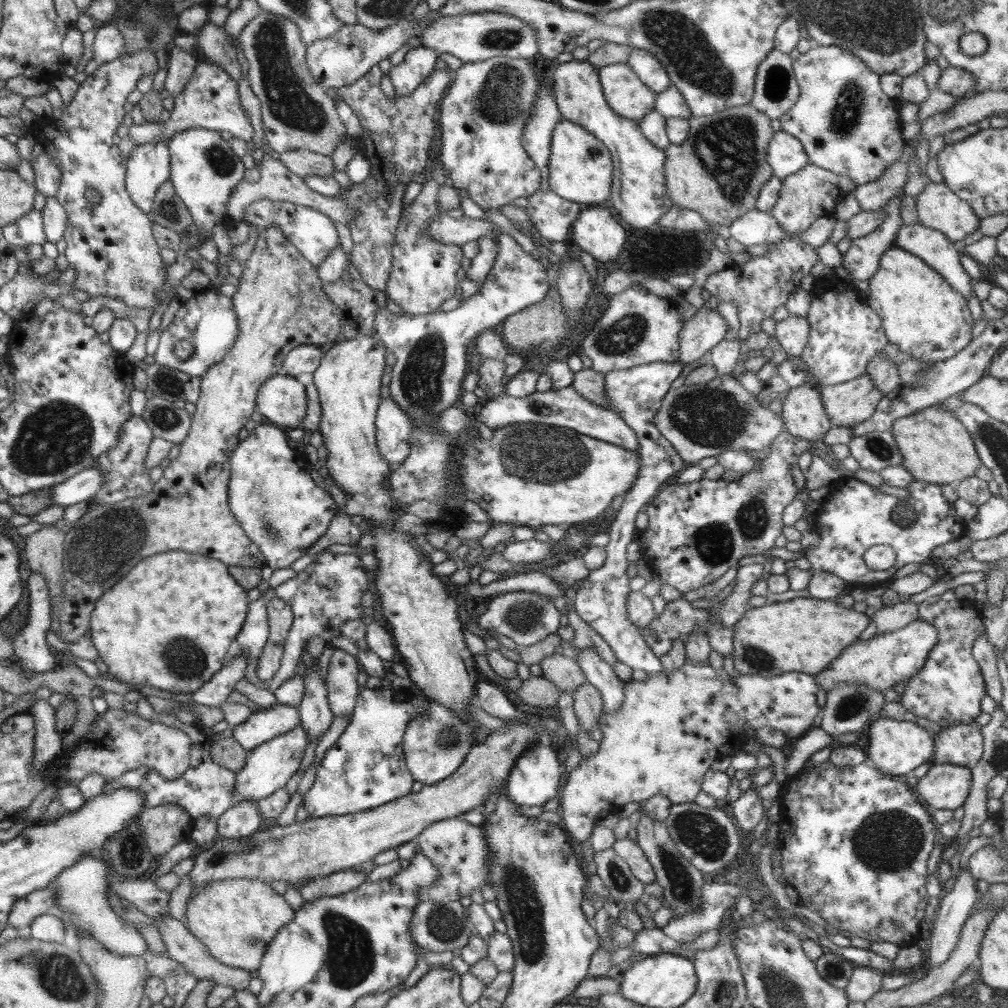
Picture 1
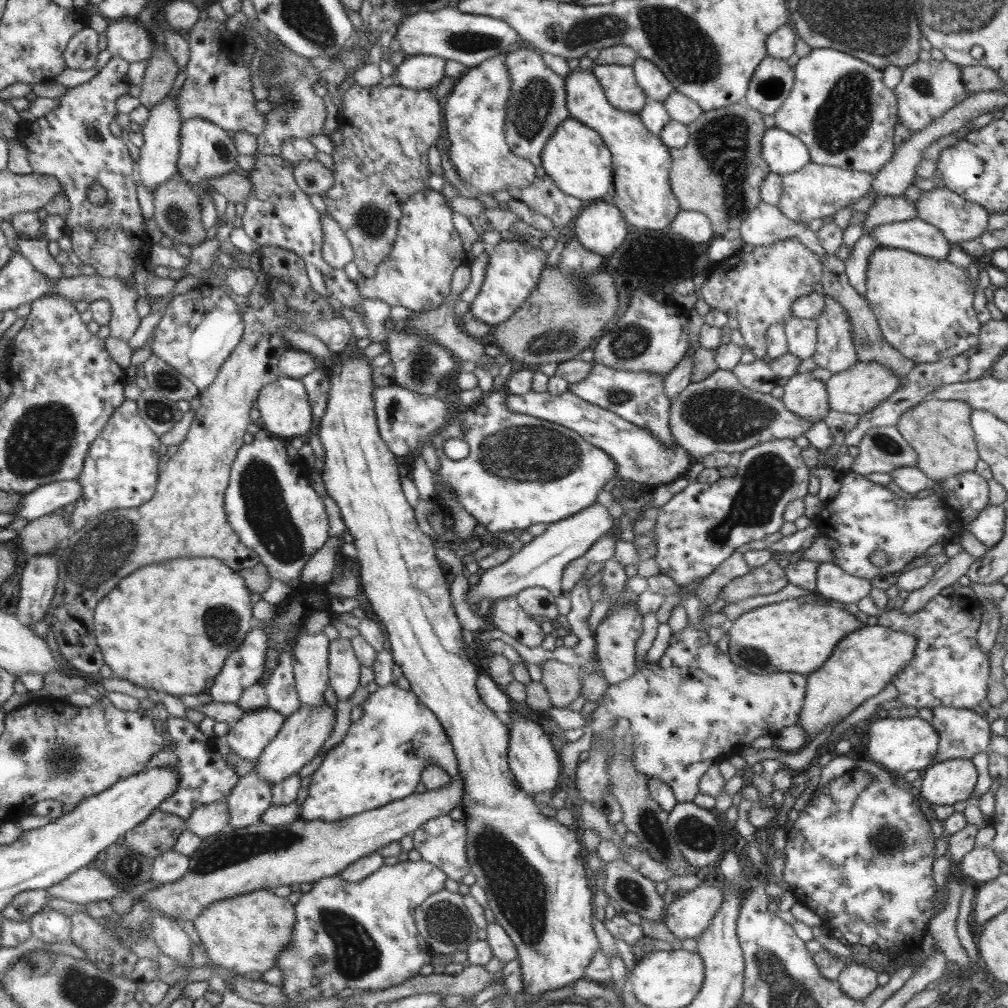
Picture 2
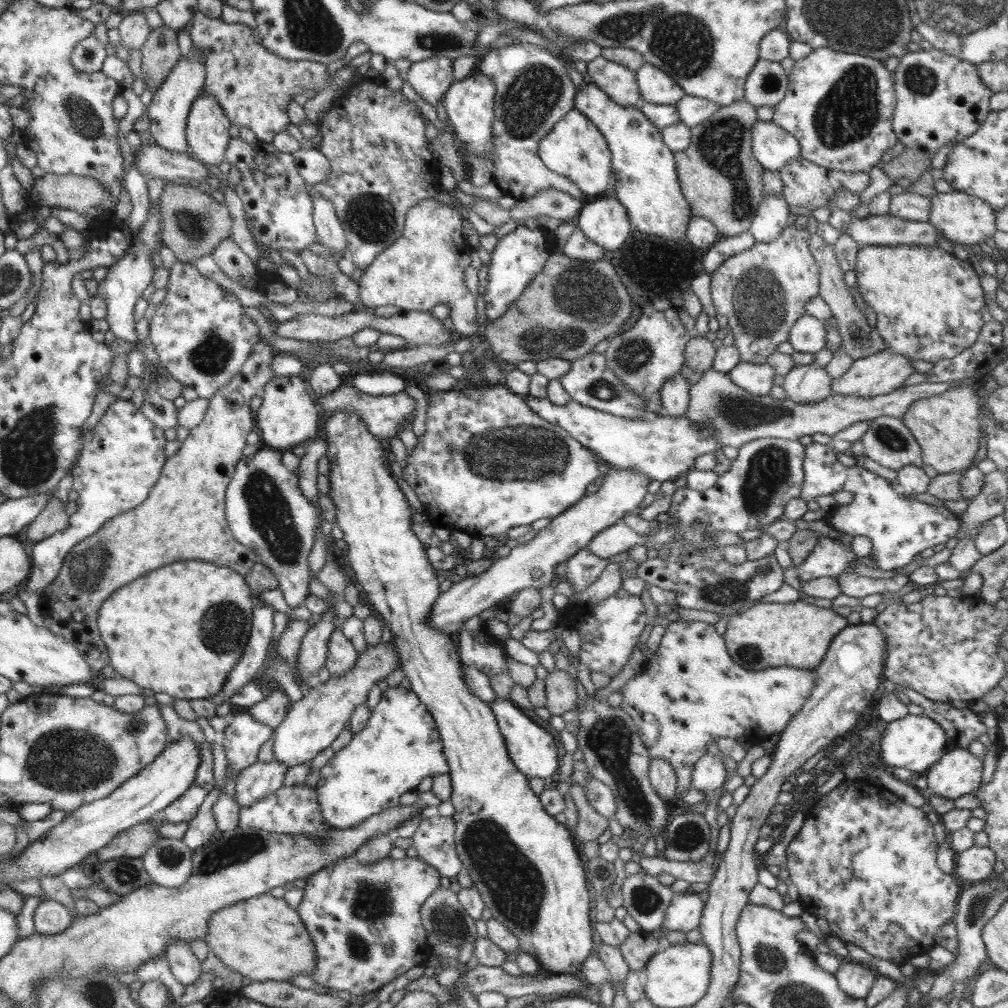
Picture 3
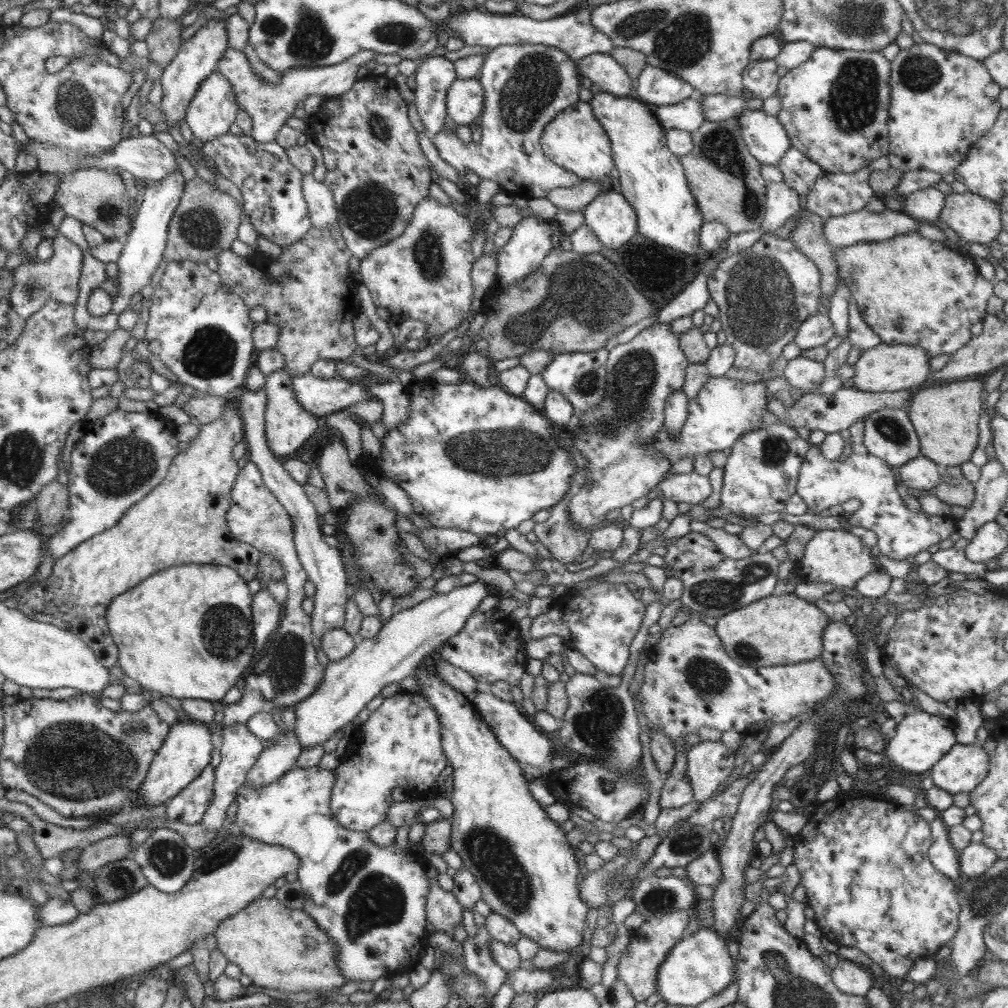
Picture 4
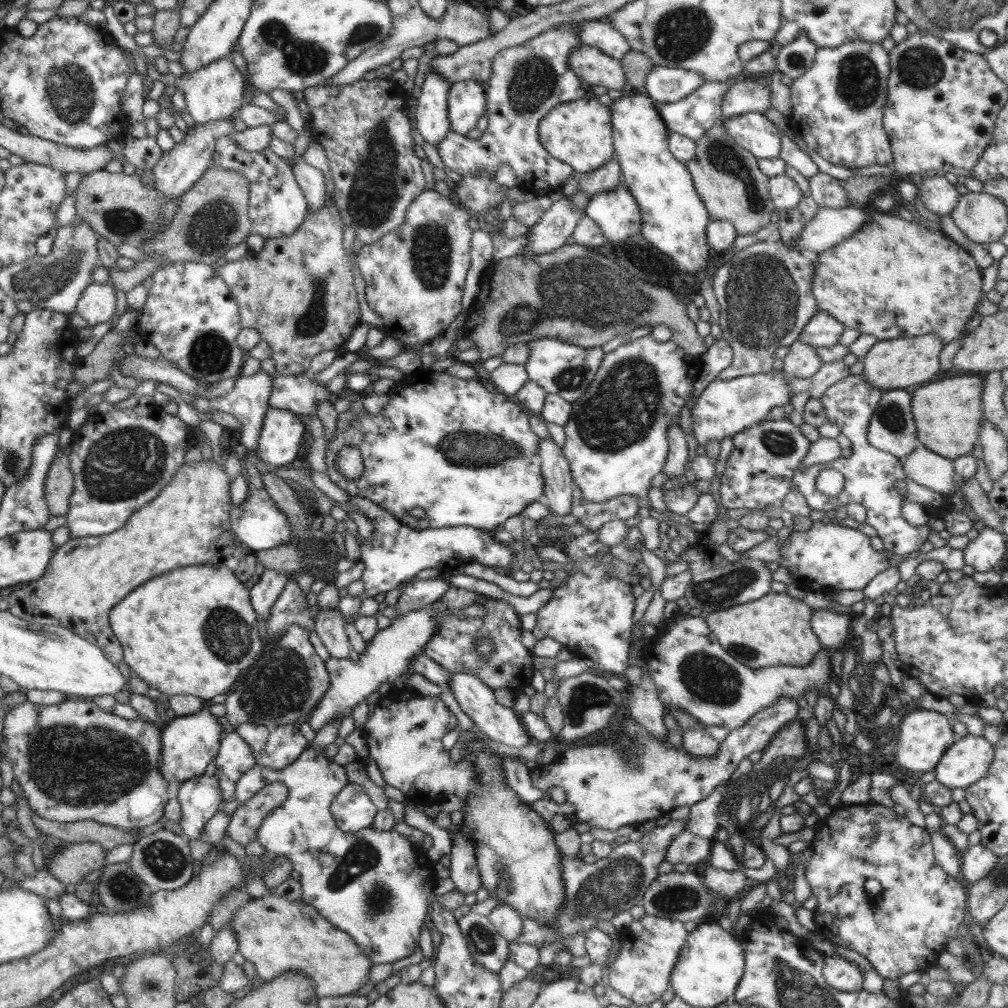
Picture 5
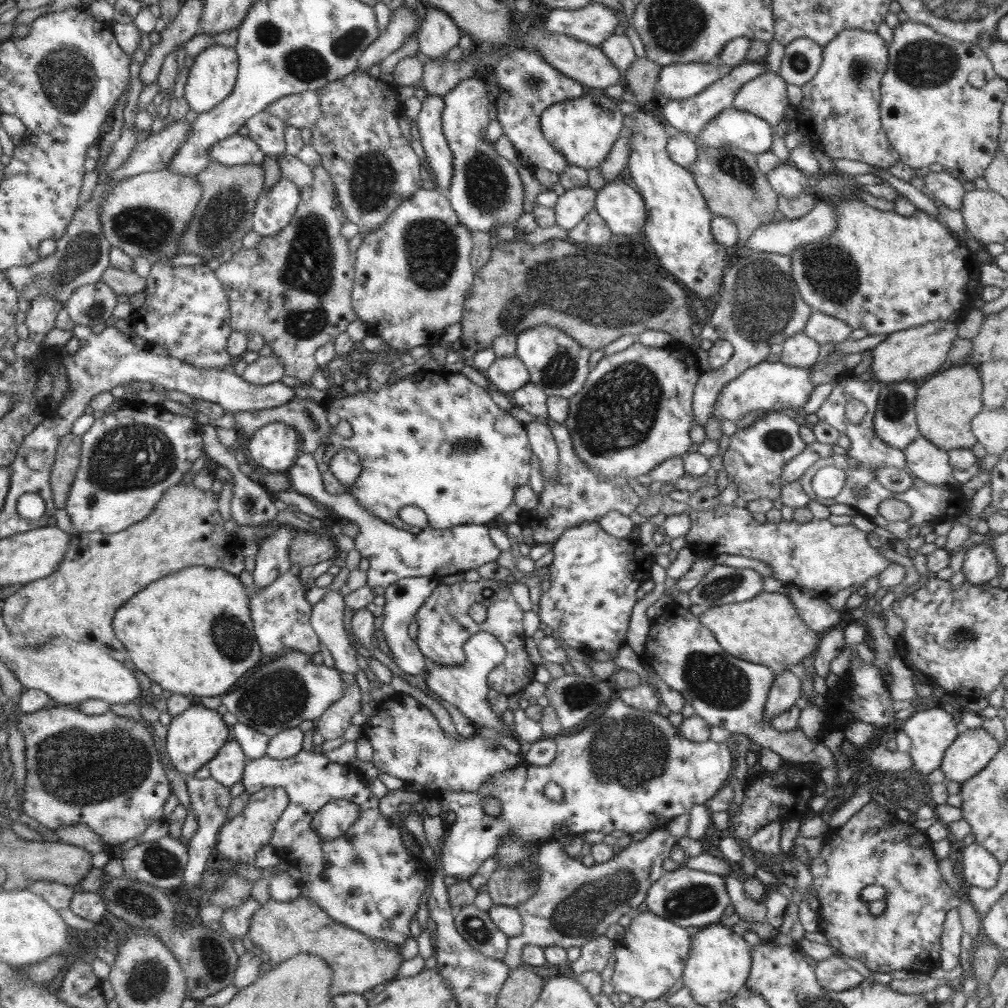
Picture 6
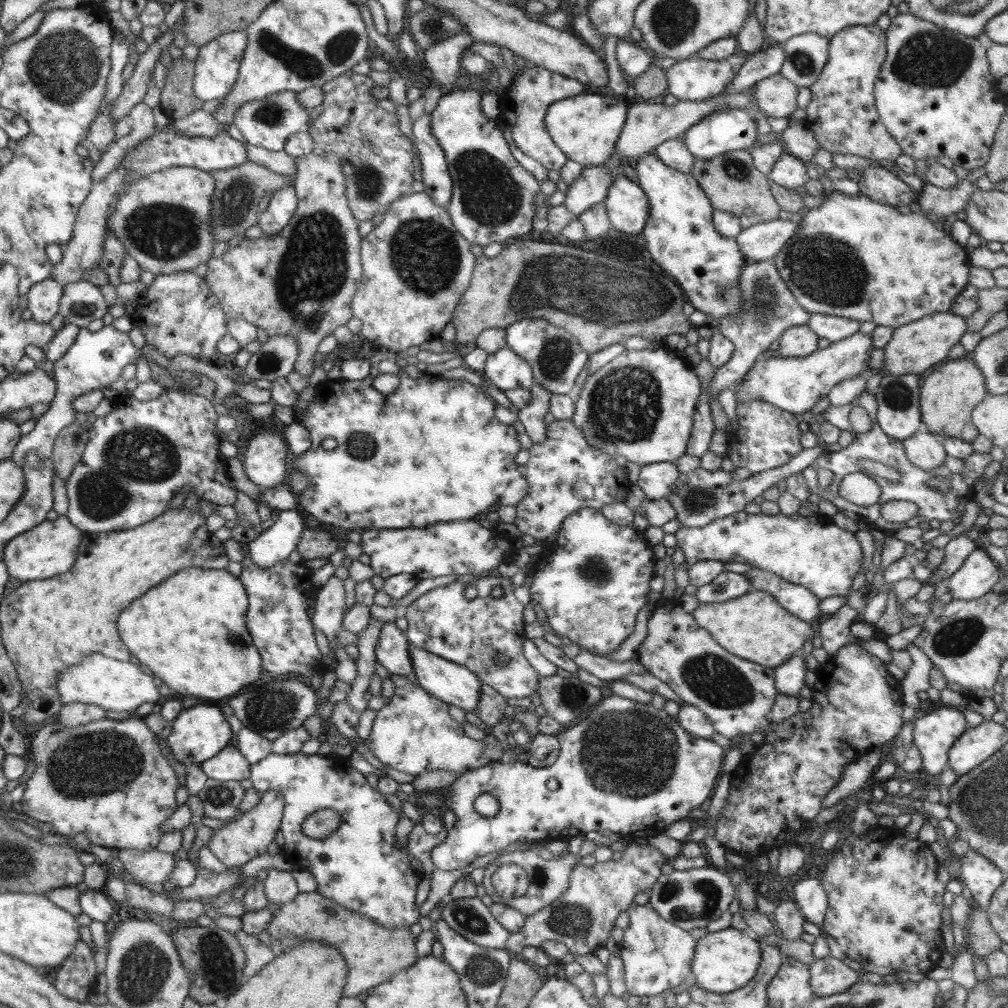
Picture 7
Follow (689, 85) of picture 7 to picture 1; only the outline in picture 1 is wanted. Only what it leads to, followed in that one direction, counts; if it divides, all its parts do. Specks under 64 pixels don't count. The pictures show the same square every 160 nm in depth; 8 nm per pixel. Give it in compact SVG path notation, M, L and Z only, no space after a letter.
M633 48L628 56L627 64L640 81L656 93L664 92L671 85L662 64L647 50Z

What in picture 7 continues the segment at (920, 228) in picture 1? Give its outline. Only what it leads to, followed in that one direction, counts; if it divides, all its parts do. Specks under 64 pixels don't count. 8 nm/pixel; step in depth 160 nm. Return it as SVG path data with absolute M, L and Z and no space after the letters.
M778 218L742 229L735 239L739 251L751 261L771 260L800 227L800 223Z

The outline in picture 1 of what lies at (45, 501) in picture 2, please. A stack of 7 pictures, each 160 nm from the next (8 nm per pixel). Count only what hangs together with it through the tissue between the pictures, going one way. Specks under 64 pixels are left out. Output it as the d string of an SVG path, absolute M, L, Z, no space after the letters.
M92 466L52 487L52 501L54 505L65 508L80 502L88 502L102 490L106 480L106 475Z

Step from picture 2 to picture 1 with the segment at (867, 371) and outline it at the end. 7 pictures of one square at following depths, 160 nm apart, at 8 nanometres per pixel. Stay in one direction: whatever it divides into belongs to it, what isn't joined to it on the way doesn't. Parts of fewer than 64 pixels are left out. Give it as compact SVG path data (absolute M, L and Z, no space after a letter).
M868 374L818 391L832 426L852 427L868 420L883 397Z

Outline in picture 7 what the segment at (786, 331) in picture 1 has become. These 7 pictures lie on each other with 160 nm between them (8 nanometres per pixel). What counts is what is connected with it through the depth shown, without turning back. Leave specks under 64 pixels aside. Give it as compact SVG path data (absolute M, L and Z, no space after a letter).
M811 313L807 325L819 336L834 342L854 334L861 327L858 321L839 316Z

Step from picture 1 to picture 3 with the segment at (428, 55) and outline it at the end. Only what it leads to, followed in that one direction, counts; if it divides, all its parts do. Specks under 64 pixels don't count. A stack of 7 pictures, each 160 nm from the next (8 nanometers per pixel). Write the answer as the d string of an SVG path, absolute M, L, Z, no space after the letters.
M428 58L414 62L405 77L426 102L436 107L454 81L452 66L453 60L448 58Z

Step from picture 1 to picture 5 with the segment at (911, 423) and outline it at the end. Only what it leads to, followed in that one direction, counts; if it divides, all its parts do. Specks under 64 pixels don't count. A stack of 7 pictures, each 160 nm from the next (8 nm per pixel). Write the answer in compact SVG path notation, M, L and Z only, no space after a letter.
M976 375L937 377L911 394L911 411L922 445L951 461L972 453L974 445L979 442L980 425L984 420L981 401L983 381Z

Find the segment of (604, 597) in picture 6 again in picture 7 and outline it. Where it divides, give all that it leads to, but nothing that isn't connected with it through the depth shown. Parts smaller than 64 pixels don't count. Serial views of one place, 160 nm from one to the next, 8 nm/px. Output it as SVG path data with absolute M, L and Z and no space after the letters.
M582 508L570 514L562 522L562 530L558 532L558 538L553 544L553 547L544 549L537 556L531 570L530 596L533 603L544 610L552 631L568 637L568 640L573 640L588 652L604 657L632 634L638 612L648 603L650 580L655 577L652 547L634 523L618 526L609 522L600 509L590 508Z

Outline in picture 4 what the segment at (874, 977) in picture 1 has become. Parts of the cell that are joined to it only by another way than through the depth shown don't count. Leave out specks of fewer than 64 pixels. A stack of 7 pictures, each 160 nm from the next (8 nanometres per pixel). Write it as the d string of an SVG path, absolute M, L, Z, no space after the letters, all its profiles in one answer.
M842 958L832 970L832 981L844 994L866 997L868 990L874 986L871 972L856 963Z

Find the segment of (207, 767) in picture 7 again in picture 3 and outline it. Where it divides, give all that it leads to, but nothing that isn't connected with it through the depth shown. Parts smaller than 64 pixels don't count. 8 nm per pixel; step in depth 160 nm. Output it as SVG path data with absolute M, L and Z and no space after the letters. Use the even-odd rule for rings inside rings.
M241 713L230 715L227 727L222 734L221 743L226 750L226 760L228 760L226 782L228 776L239 773L243 768L258 761L260 746L272 736L274 728L270 728L261 722L258 722L250 713ZM214 787L205 796L197 815L188 822L187 831L181 839L193 852L199 846L211 840L219 831L217 827L218 819L214 818L215 813L212 812L212 807L218 804L217 800L219 800L220 795L219 788Z

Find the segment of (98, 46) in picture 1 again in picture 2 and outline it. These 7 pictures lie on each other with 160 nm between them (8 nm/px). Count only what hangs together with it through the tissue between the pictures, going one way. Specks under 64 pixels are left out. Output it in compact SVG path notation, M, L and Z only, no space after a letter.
M110 21L106 27L107 48L112 56L128 63L142 62L152 58L152 42L144 27L135 21Z

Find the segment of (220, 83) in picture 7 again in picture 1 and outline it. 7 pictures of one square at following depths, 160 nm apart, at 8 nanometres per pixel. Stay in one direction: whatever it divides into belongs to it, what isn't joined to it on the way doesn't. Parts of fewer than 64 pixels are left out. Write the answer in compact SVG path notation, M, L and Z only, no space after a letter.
M196 128L184 130L174 134L167 142L170 151L170 180L173 182L176 194L187 206L193 223L182 234L184 246L200 246L204 241L212 239L212 229L223 217L225 230L231 222L227 214L227 204L233 188L243 179L244 165L241 158L234 154L228 141L221 138L221 134L214 130Z

